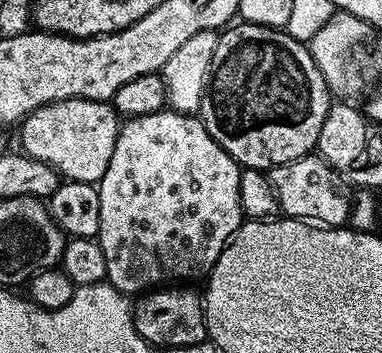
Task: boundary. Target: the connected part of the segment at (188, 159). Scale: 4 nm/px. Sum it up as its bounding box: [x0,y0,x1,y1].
[96,107,243,295]

